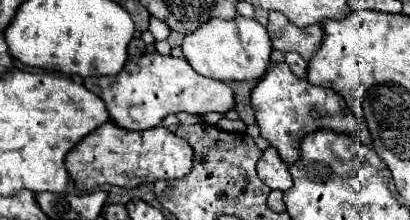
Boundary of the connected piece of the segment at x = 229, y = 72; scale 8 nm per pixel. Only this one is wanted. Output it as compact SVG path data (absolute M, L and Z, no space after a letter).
M236 17L232 21L212 19L204 23L204 27L198 27L196 33L184 37L182 51L184 59L194 67L194 71L204 77L220 81L246 81L262 77L264 71L268 69L272 41L268 31L256 19L246 17Z

